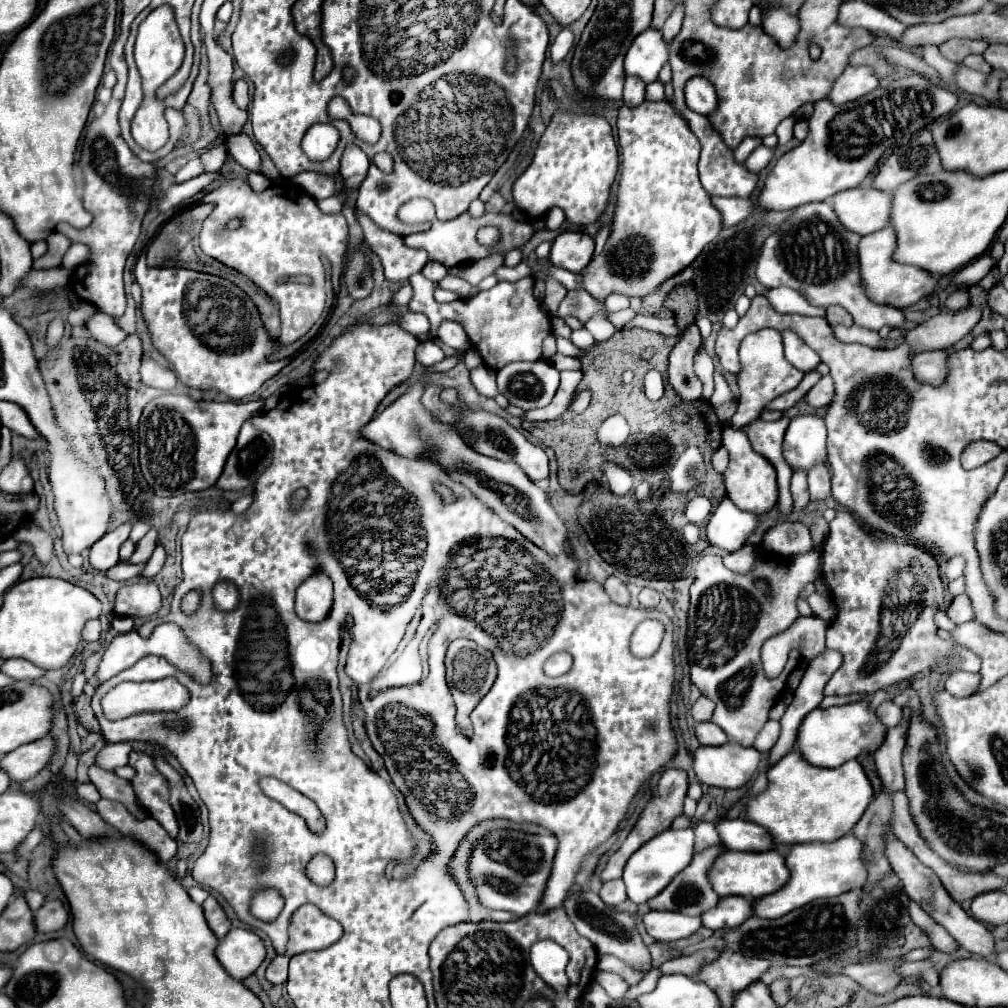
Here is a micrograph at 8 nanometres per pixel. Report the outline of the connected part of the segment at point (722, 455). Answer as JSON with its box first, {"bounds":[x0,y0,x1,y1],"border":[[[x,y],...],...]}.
{"bounds":[712,447,729,473],"border":[[[719,447],[712,456],[712,466],[714,470],[723,473],[729,463],[727,451],[723,447]]]}

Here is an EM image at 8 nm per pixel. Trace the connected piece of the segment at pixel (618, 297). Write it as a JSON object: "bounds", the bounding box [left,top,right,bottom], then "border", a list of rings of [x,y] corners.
{"bounds":[605,294,629,312],"border":[[[609,294],[609,298],[605,298],[605,306],[615,312],[615,310],[623,310],[629,308],[629,298],[623,294]]]}

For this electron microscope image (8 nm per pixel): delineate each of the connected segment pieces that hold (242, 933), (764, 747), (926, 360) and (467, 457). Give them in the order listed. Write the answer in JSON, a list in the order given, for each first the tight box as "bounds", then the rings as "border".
[{"bounds":[217,928,267,982],"border":[[[233,928],[223,940],[219,940],[217,946],[217,958],[221,966],[241,982],[257,972],[265,956],[267,952],[263,940],[245,928]]]},{"bounds":[755,720,779,752],"border":[[[769,720],[763,728],[761,728],[761,732],[757,734],[757,740],[755,740],[755,748],[759,750],[759,752],[769,752],[771,748],[773,748],[773,744],[777,742],[777,738],[779,738],[779,722],[777,720]]]},{"bounds":[913,350,949,386],"border":[[[935,350],[935,352],[923,352],[913,358],[913,374],[919,382],[941,386],[947,378],[947,362],[949,362],[949,350]]]},{"bounds":[361,382,569,556],"border":[[[417,382],[413,384],[405,394],[401,394],[393,404],[389,404],[379,416],[375,416],[369,424],[365,424],[365,428],[361,428],[361,436],[367,438],[369,442],[373,444],[379,444],[387,450],[393,450],[393,452],[399,452],[403,456],[423,456],[427,454],[429,458],[437,460],[449,474],[451,478],[463,482],[475,496],[479,496],[479,500],[483,504],[487,504],[497,516],[501,516],[507,524],[511,526],[517,526],[517,530],[529,538],[535,546],[539,546],[541,550],[545,550],[547,554],[551,556],[559,556],[565,552],[565,544],[569,540],[569,530],[565,526],[565,522],[555,514],[555,510],[551,508],[551,504],[547,502],[547,494],[535,486],[529,478],[523,476],[523,470],[519,466],[515,466],[515,462],[503,462],[503,460],[497,460],[497,458],[489,458],[489,456],[483,456],[483,454],[477,454],[475,450],[471,450],[457,434],[455,430],[445,424],[445,422],[439,422],[435,420],[421,404],[421,396],[423,396],[423,390],[425,390],[425,384],[423,382]]]}]

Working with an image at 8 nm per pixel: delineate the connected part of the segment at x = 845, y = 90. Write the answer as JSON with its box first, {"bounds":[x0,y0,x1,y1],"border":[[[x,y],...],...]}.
{"bounds":[829,66,879,104],"border":[[[847,66],[845,72],[835,80],[829,100],[845,104],[857,100],[879,86],[879,76],[871,66]]]}

